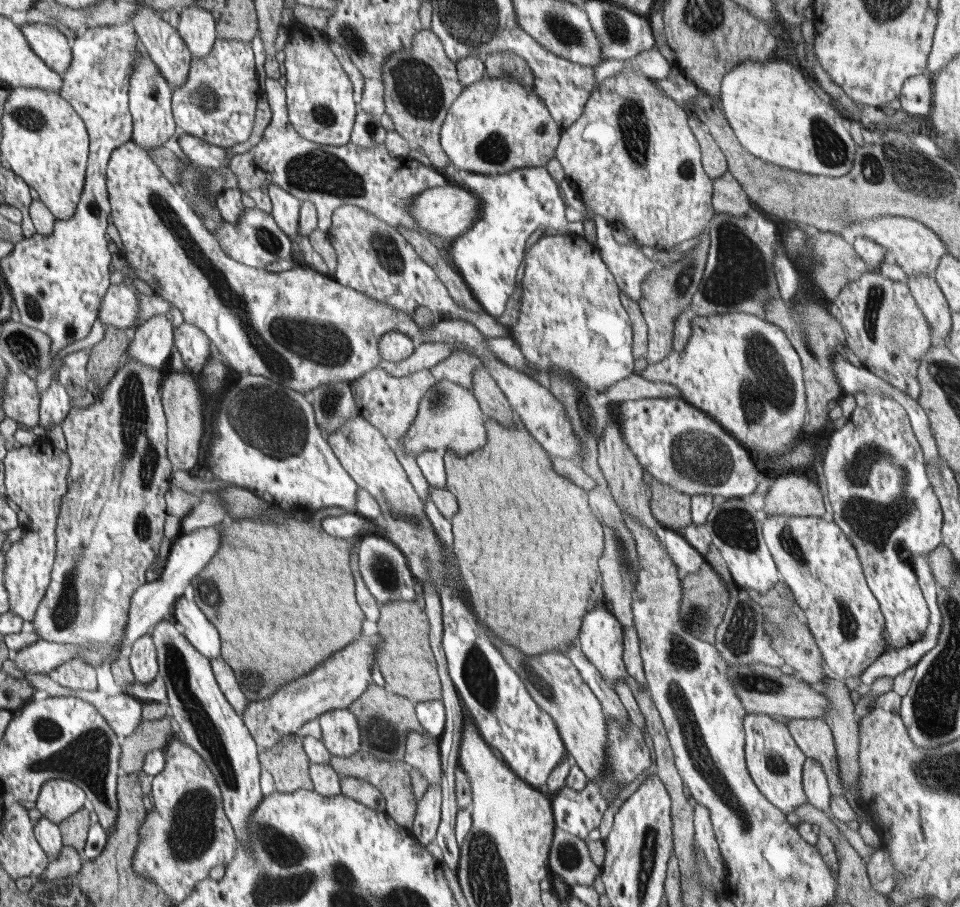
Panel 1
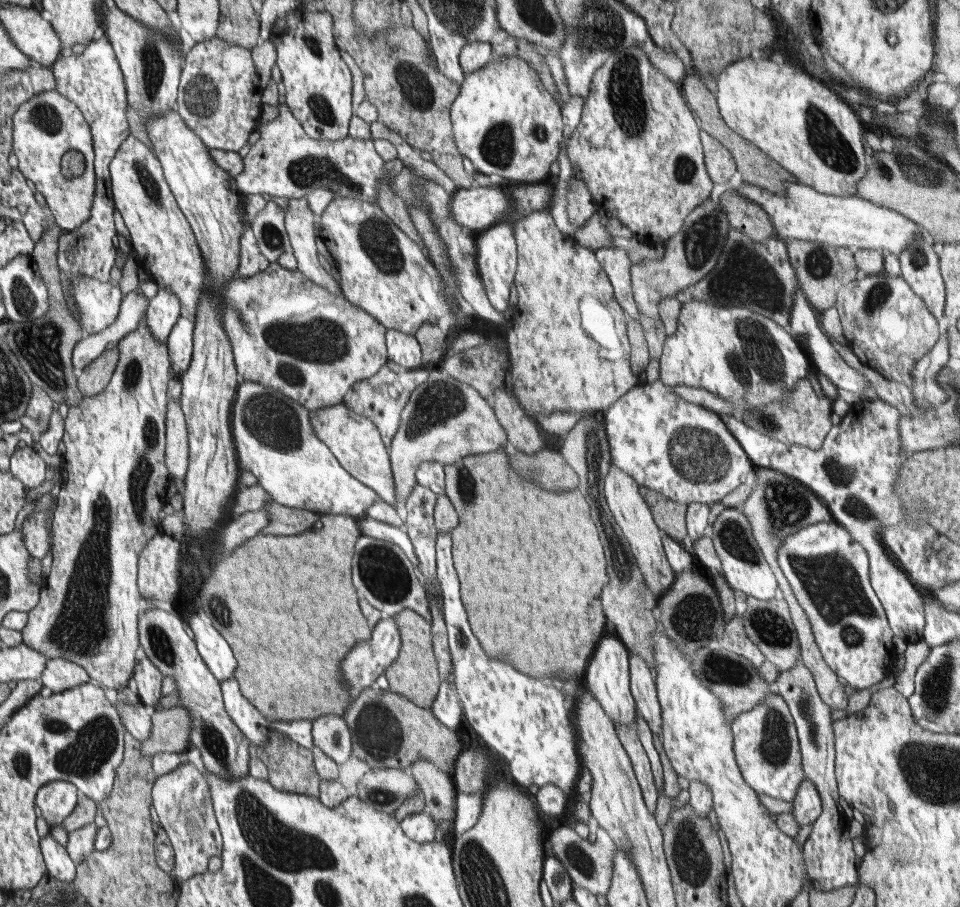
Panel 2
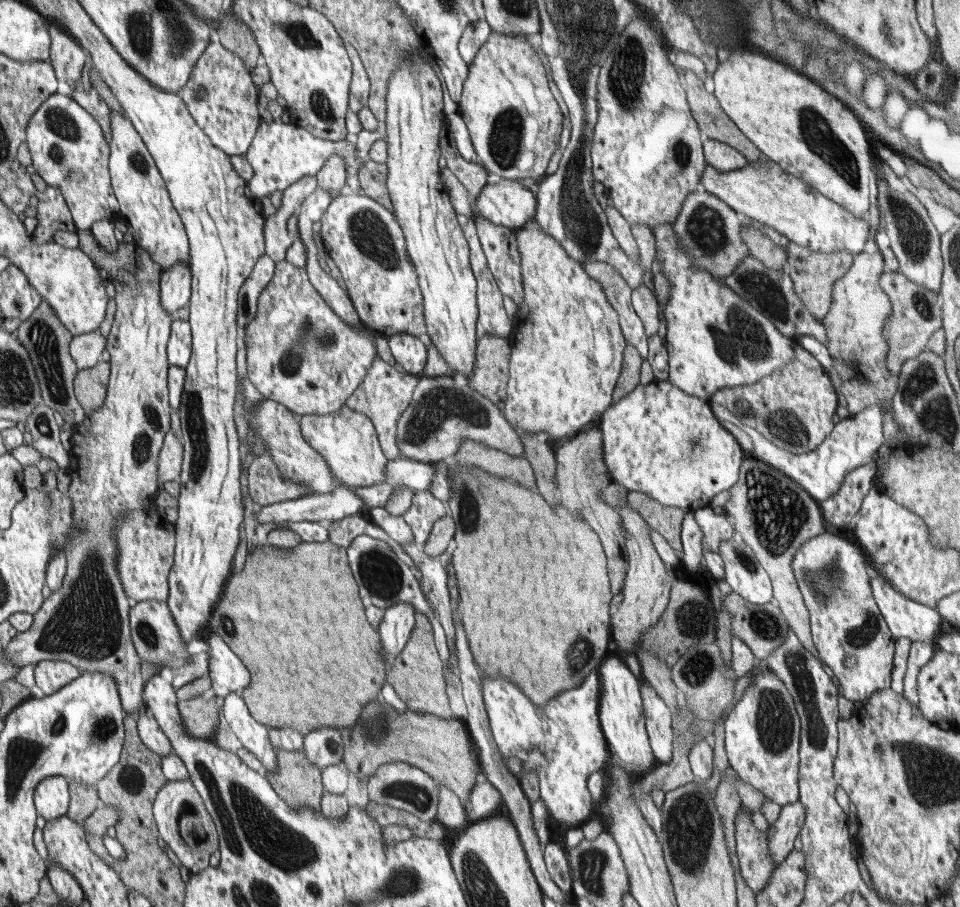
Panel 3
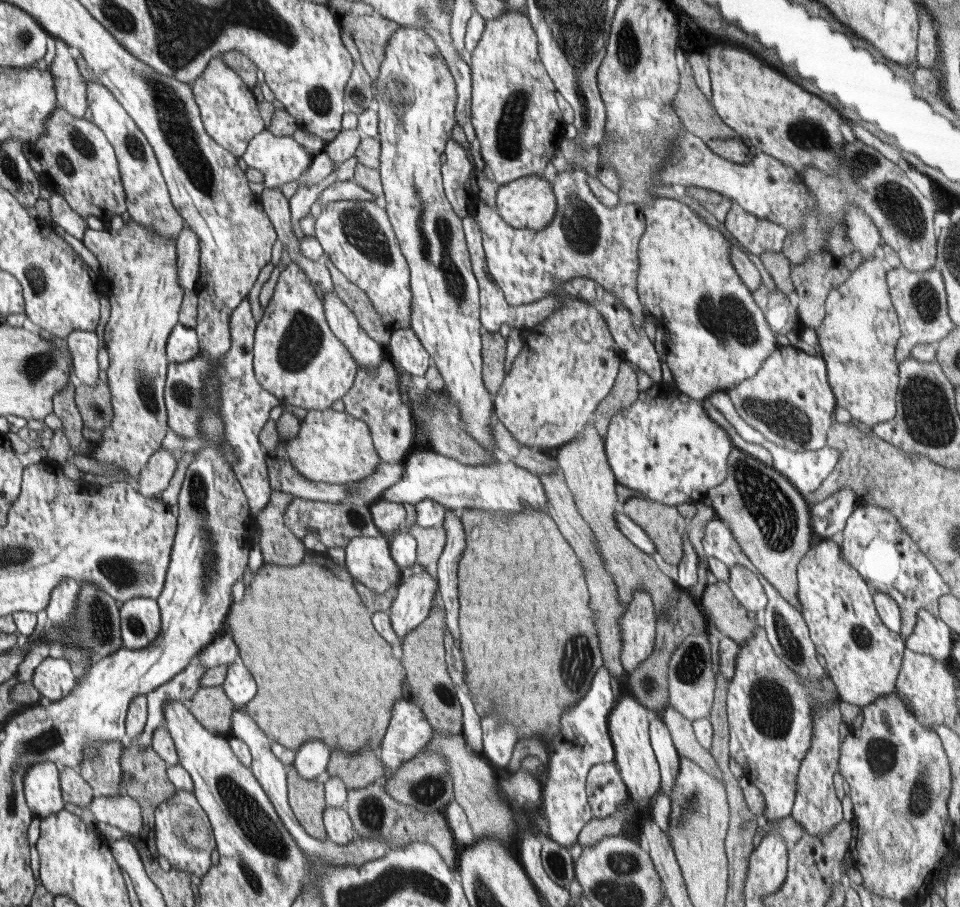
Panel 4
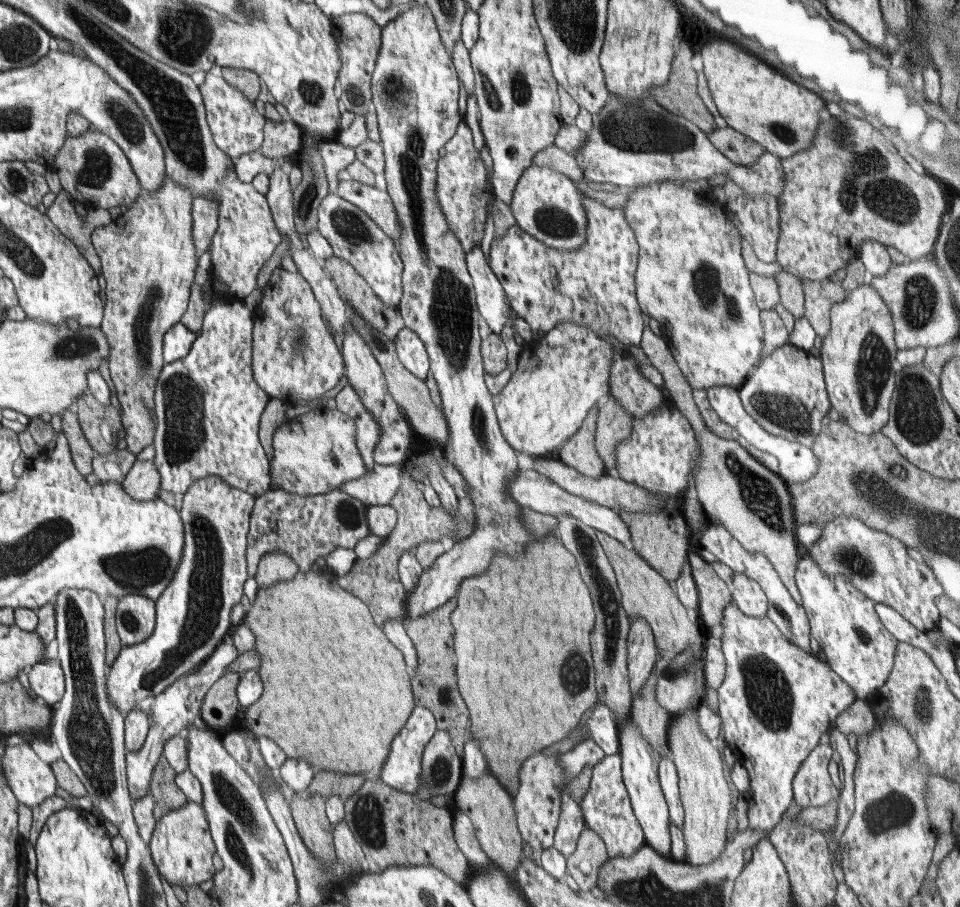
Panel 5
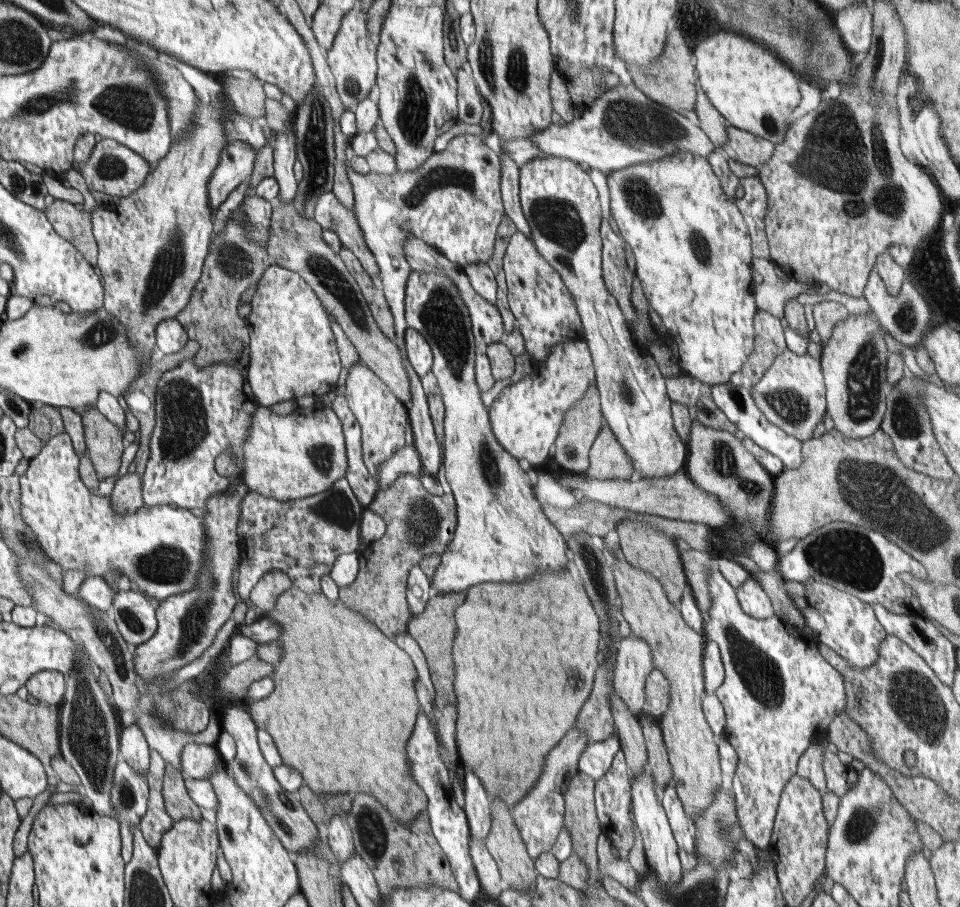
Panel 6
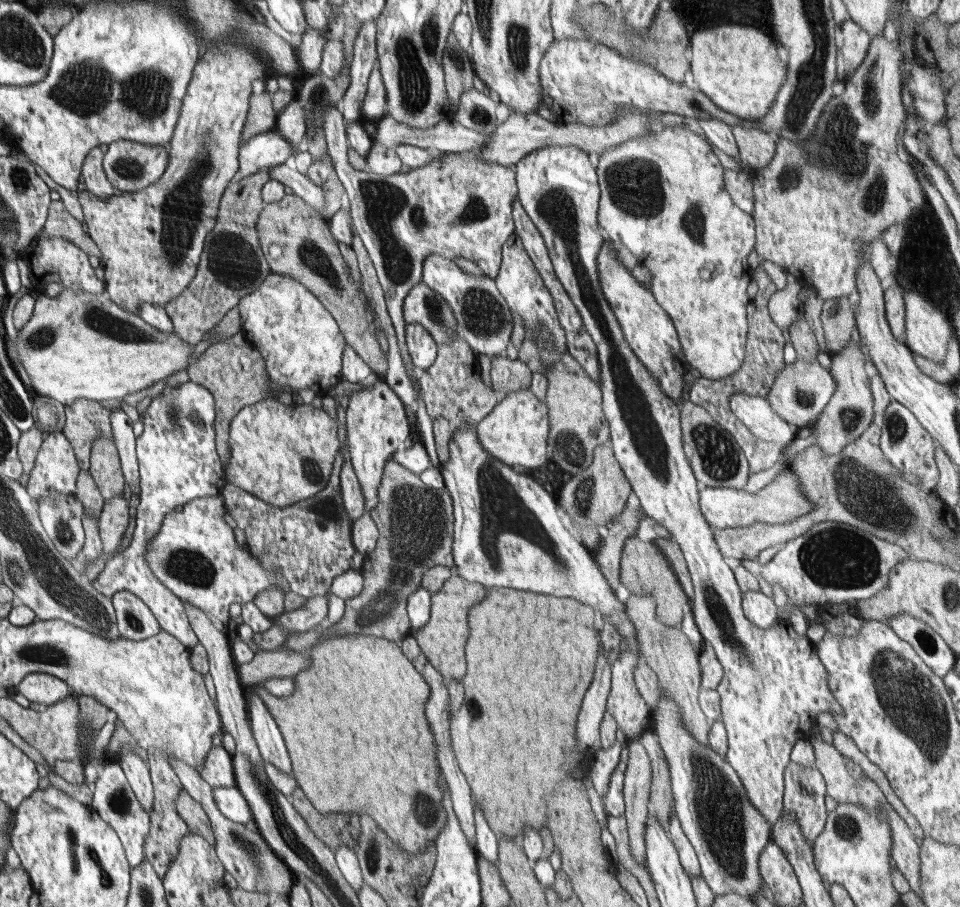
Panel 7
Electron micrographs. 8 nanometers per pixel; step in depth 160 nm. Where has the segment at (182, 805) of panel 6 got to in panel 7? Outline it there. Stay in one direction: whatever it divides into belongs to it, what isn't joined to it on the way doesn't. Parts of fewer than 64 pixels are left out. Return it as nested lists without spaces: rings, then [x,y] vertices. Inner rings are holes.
[[[186,789],[180,790],[174,804],[178,814],[188,825],[188,829],[192,833],[202,836],[208,843],[212,844],[212,847],[215,847],[217,840],[215,839],[214,828],[211,826],[210,816],[203,809],[203,805],[193,799],[191,794],[186,792]]]

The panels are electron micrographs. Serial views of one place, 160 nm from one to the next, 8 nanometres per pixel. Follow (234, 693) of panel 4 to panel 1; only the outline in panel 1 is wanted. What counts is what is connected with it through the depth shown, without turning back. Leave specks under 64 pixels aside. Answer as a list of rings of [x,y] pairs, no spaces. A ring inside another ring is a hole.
[[[180,597],[174,605],[171,617],[177,625],[184,626],[184,634],[196,650],[209,660],[220,657],[221,640],[218,629],[202,614],[195,600]]]

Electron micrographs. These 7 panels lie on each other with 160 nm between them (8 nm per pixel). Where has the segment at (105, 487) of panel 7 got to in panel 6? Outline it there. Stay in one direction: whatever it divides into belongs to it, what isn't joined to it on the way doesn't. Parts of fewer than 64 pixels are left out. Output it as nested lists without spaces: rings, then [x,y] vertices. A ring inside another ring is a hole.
[[[94,407],[82,413],[87,453],[102,478],[116,476],[125,448],[119,426]]]

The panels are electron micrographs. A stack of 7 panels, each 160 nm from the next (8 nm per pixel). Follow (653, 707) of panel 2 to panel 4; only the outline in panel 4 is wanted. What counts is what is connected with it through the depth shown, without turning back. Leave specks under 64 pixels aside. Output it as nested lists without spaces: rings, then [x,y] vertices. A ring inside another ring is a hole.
[[[650,717],[649,738],[661,773],[661,790],[669,796],[678,778],[680,756],[663,717]]]

